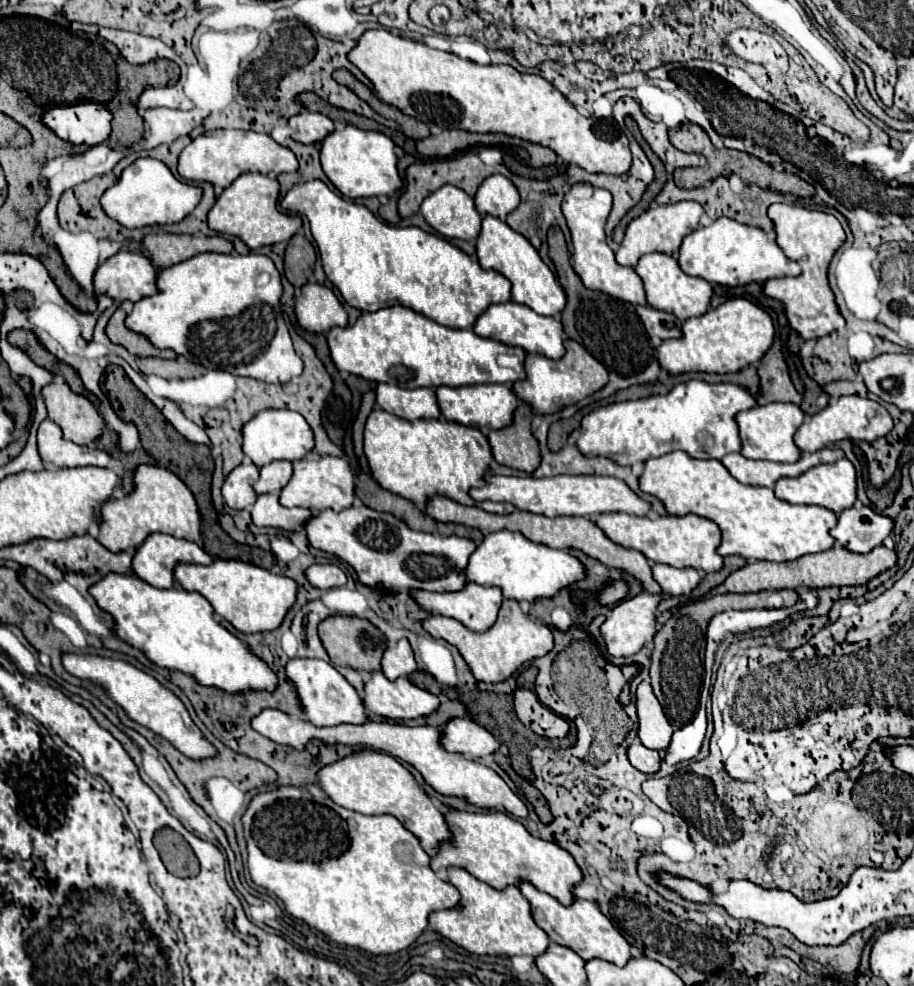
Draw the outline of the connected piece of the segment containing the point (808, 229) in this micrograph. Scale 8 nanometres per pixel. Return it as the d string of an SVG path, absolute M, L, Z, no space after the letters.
M772 203L768 207L768 217L776 229L776 243L784 249L790 259L796 259L802 265L800 277L784 277L784 279L770 279L764 285L764 293L784 303L790 327L800 333L804 339L824 337L838 327L844 327L846 321L838 311L834 293L828 285L828 265L838 251L838 247L846 241L846 233L840 221L824 211L810 211L800 205L788 203Z

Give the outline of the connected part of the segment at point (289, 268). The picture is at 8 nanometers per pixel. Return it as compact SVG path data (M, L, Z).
M296 233L290 239L284 255L284 269L288 281L296 287L302 287L312 275L314 263L316 263L316 251L312 243L302 233Z

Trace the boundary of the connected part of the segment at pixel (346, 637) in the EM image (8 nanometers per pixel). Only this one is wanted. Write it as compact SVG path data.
M336 615L336 617L328 617L326 621L322 621L318 631L320 631L320 639L324 643L324 649L328 651L330 661L334 665L352 667L352 669L366 671L366 673L374 673L374 671L382 669L380 661L382 661L382 655L386 649L386 637L370 621L358 619L358 617Z

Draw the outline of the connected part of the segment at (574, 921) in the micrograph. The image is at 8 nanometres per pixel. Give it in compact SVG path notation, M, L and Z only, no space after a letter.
M520 881L520 891L528 899L532 907L532 915L536 925L546 931L546 935L564 947L574 949L582 959L606 959L616 963L618 967L624 967L624 963L630 959L630 945L628 941L618 933L618 929L610 923L610 919L598 909L594 901L582 899L582 897L572 897L570 905L562 905L556 897L538 891L530 881Z

